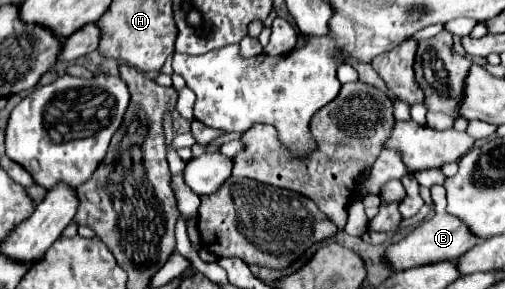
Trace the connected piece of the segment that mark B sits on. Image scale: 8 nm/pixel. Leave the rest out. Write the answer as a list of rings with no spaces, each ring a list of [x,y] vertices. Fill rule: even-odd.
[[[439,184],[431,186],[431,196],[433,196],[433,202],[437,208],[435,216],[431,220],[423,222],[421,226],[417,226],[403,240],[387,246],[387,250],[383,254],[383,262],[389,270],[401,272],[401,270],[409,270],[415,266],[449,262],[449,260],[459,258],[459,254],[467,252],[471,246],[475,246],[477,238],[471,238],[471,234],[467,234],[467,228],[457,218],[451,218],[451,214],[445,214],[445,190],[443,190],[443,186],[439,186]]]

